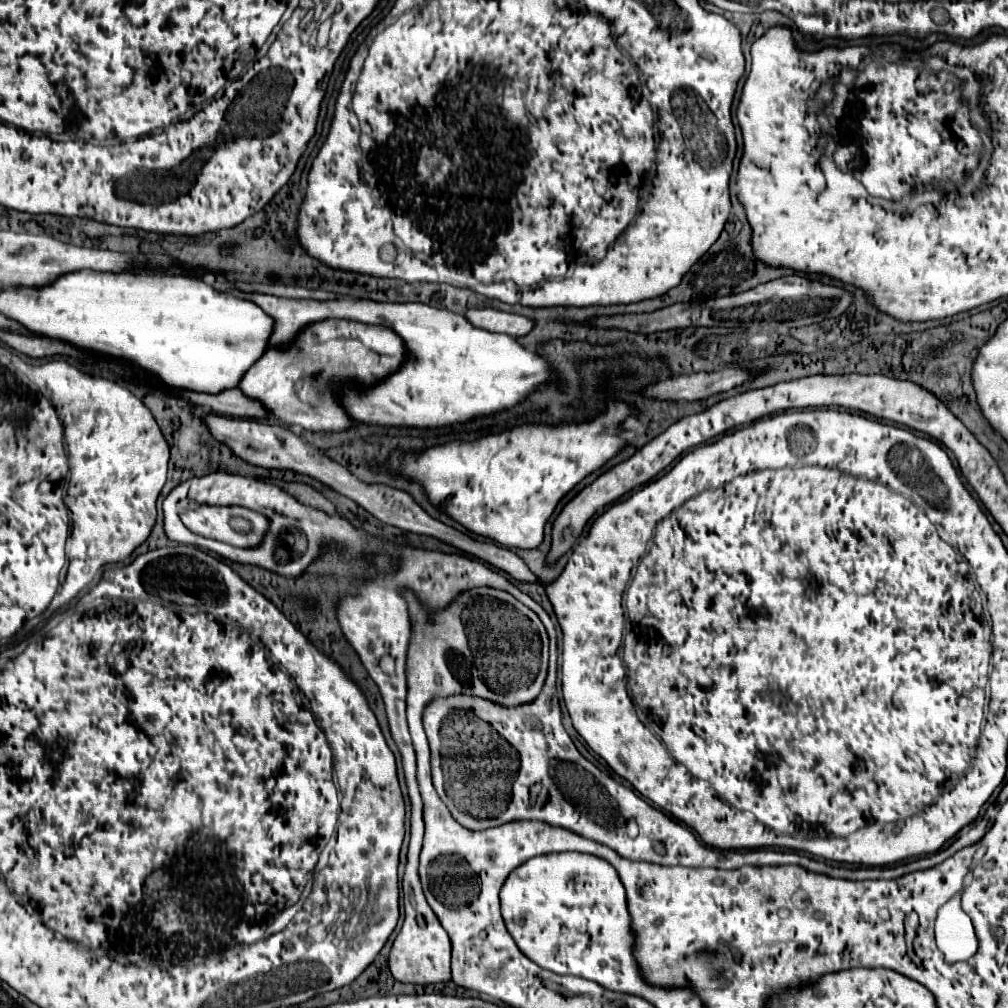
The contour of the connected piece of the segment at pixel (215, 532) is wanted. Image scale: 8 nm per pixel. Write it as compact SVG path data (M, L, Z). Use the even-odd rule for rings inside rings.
M198 507L196 511L184 513L182 523L198 535L232 543L236 547L258 545L264 537L264 531L268 529L268 519L262 513L246 507ZM232 517L248 519L252 523L252 529L248 533L238 533L230 525Z

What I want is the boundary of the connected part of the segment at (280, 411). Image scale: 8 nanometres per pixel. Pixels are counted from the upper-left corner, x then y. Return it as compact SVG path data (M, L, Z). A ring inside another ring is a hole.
M324 319L312 325L306 325L304 329L300 329L296 337L298 339L294 343L272 345L242 377L240 389L244 389L248 397L262 401L262 405L282 423L300 425L302 429L314 431L314 433L320 433L320 431L340 433L344 429L354 427L352 417L348 417L348 413L344 413L344 409L340 409L340 405L336 405L336 401L332 401L332 397L324 393L328 385L334 385L336 381L342 381L342 379L356 381L356 385L378 385L382 377L396 373L396 369L400 369L400 365L408 357L408 349L404 341L398 337L398 333L380 325L366 325L366 323L344 321L344 319Z

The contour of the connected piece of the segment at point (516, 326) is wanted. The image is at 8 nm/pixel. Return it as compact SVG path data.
M468 309L464 313L466 321L494 331L494 333L506 333L512 337L524 337L532 331L532 321L522 317L522 315L514 315L514 313L504 313L504 311L496 311L496 309Z

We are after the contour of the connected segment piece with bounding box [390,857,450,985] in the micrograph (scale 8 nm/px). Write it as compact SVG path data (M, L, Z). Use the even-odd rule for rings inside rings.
M406 857L406 869L402 877L402 893L404 893L404 923L398 937L390 949L390 971L394 979L404 983L440 983L450 981L450 939L444 933L438 917L426 905L426 901L412 901L412 881L420 881L420 877L412 877L412 857Z

